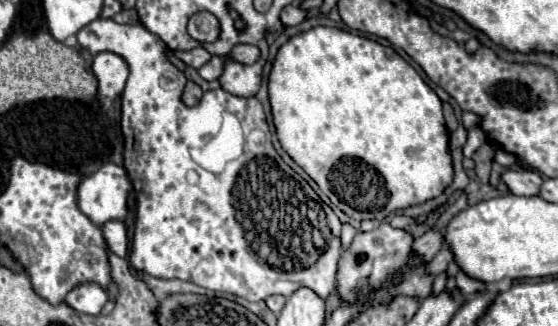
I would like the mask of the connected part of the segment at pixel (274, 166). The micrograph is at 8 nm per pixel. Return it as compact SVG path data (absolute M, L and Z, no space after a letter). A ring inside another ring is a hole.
M97 18L77 32L77 42L93 56L99 52L115 52L123 56L131 70L127 86L123 90L121 108L121 130L125 136L125 170L137 192L137 216L129 264L133 264L135 270L147 272L155 278L189 280L207 290L229 292L251 302L265 300L271 294L281 294L289 298L301 286L311 288L317 296L327 300L327 296L335 290L335 270L341 254L341 222L335 212L325 206L327 226L331 230L329 242L323 244L321 252L317 248L301 246L299 236L295 236L293 232L289 214L295 212L293 200L295 184L299 186L299 174L283 162L271 142L267 142L265 146L265 156L255 156L247 152L243 158L239 158L239 162L231 162L231 166L227 166L227 170L219 174L203 170L189 154L189 145L195 145L193 141L213 134L213 128L219 126L219 116L223 110L235 114L239 122L243 122L245 134L255 128L269 130L261 102L257 98L239 98L219 88L207 90L197 106L187 108L181 102L186 85L185 74L167 60L167 46L163 46L163 42L155 38L155 34L143 30L143 26L139 24L117 24L111 18Z

